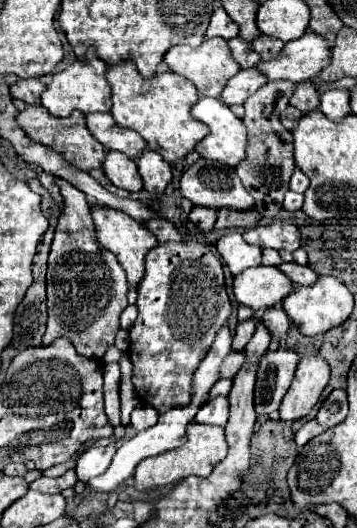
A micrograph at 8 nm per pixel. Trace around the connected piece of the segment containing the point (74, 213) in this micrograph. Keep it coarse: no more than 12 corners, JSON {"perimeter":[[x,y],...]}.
{"perimeter":[[63,195],[47,269],[43,345],[101,359],[127,307],[123,267],[89,203]]}

